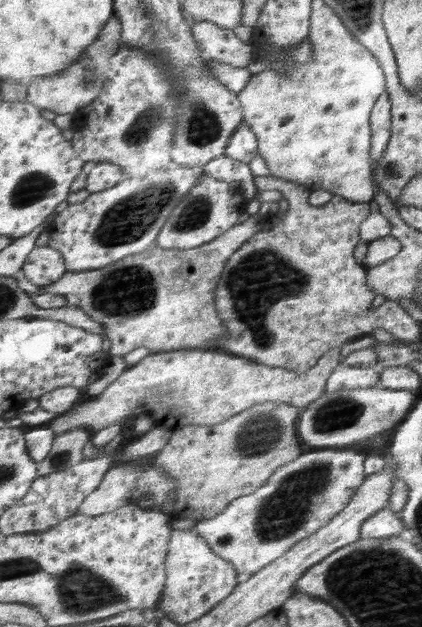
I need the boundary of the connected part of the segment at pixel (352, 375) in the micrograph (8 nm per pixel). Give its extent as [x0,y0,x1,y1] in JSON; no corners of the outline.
[325,363,380,392]

